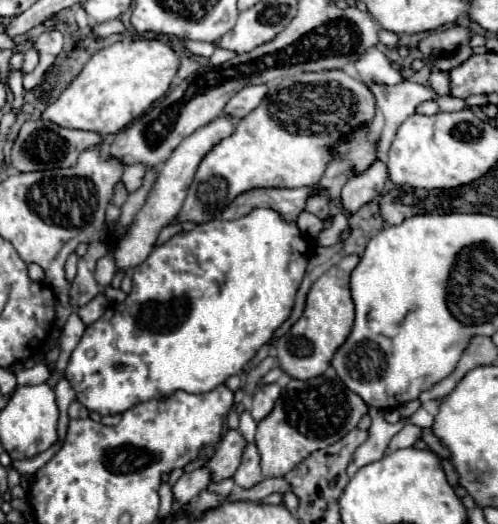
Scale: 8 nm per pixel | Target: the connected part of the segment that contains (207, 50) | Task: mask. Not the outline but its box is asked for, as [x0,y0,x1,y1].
[166,35,215,57]

